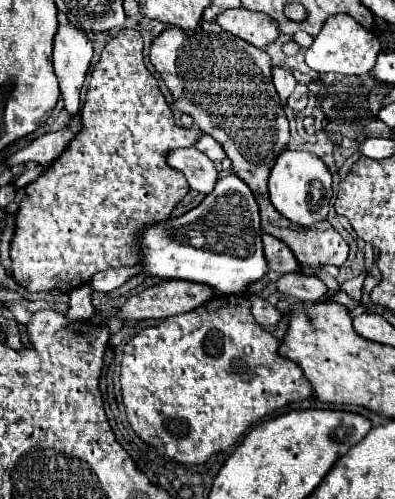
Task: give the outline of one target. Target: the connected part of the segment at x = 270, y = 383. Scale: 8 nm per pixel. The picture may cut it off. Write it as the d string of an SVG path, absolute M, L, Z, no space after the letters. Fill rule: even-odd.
M223 295L189 313L171 315L155 327L137 333L123 347L121 395L131 429L161 455L181 465L201 465L211 455L229 449L253 423L267 413L307 399L313 393L303 371L277 353L279 341L261 329L249 313L243 295Z

